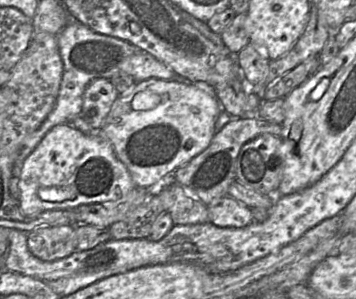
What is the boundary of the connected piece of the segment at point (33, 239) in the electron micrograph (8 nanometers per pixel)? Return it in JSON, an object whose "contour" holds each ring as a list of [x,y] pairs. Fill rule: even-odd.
{"contour":[[[74,226],[39,227],[27,233],[30,253],[42,261],[55,261],[75,252]]]}

